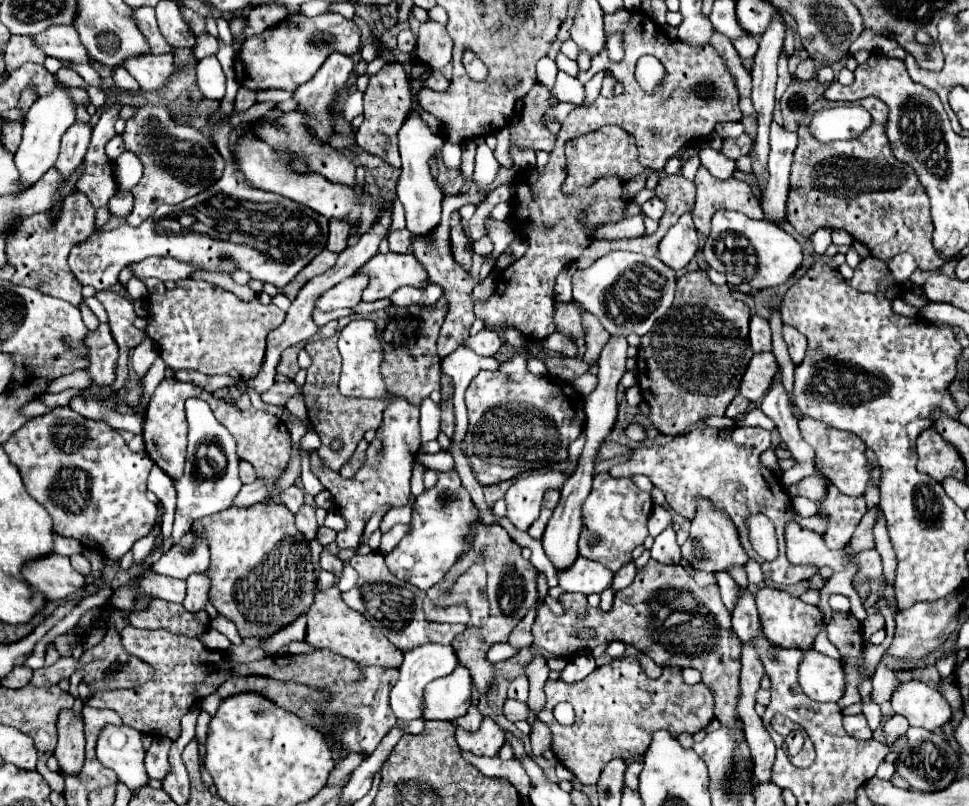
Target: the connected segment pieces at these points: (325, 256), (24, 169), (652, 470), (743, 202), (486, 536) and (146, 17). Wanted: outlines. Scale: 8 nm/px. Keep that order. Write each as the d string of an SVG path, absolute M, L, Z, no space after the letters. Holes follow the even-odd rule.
M328 248L326 250L322 250L306 268L302 268L302 272L298 272L298 276L282 290L290 300L294 300L296 298L296 294L298 294L298 290L310 280L310 278L314 278L314 276L318 276L318 274L322 274L322 272L326 272L334 262L336 262L336 258L338 258L338 254L334 254L334 252L330 252Z
M56 84L56 88L54 88L52 94L38 98L30 106L30 110L26 112L26 118L24 118L22 142L20 142L20 146L18 146L16 154L14 154L14 164L16 164L18 172L20 172L20 186L32 186L32 184L36 184L44 176L44 172L54 166L54 162L58 158L58 152L60 152L60 138L62 138L62 134L66 132L66 128L76 118L74 110L76 110L76 106L66 96L62 84Z
M706 426L706 428L694 428L694 430L678 436L666 446L642 446L642 452L634 450L634 454L628 460L614 464L608 472L614 478L634 476L634 474L648 476L652 480L652 484L658 490L664 492L670 508L674 512L678 512L680 516L688 518L688 520L692 520L692 516L696 512L694 496L706 496L714 504L726 504L726 506L718 506L718 508L722 508L726 514L730 514L730 518L738 526L740 542L746 550L746 554L762 566L764 578L768 578L776 584L796 584L804 578L814 576L818 572L818 568L814 568L814 566L794 566L794 564L788 562L786 550L784 550L784 524L788 520L796 520L802 528L808 528L816 534L822 534L826 530L826 524L822 522L820 516L800 518L792 508L790 496L782 490L780 478L776 478L774 472L770 472L768 468L764 468L758 462L760 452L768 450L770 446L772 446L770 444L770 432L762 430L762 428L734 426L734 428L728 428L728 430L718 430L718 428ZM756 514L768 516L776 526L778 550L780 552L778 552L778 558L772 560L772 562L766 562L764 558L760 558L752 550L752 544L750 544L750 538L748 538L748 532L746 532L746 520L750 516L756 516Z
M698 168L696 174L696 204L692 210L694 226L708 236L710 232L710 218L716 210L728 208L742 212L750 218L764 218L764 212L758 204L758 200L752 196L750 186L738 178L730 180L714 180L706 168Z
M480 520L470 524L470 540L468 540L468 550L462 554L462 560L450 568L450 572L444 576L444 580L456 580L460 574L470 568L470 564L482 564L488 572L488 596L490 596L490 618L482 628L466 628L462 634L456 636L454 640L454 652L458 656L460 664L466 664L472 672L474 684L478 686L480 692L488 688L488 684L494 678L492 664L484 660L486 650L494 642L506 642L510 630L520 622L520 618L532 608L538 600L536 592L536 568L522 558L522 548L506 534L506 530L498 524L482 524Z
M150 6L136 8L136 10L132 10L132 16L134 16L136 26L142 30L144 38L148 40L150 50L152 50L154 54L158 54L158 52L172 52L172 50L174 50L174 46L166 44L166 40L162 38L160 30L158 30L158 26L156 26L154 8L150 8Z

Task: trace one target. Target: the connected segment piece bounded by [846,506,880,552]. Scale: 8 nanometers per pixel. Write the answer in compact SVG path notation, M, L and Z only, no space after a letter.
M878 506L870 508L870 510L864 514L864 520L858 524L858 528L856 528L856 532L854 532L854 538L852 538L852 542L848 544L846 552L858 552L858 550L874 548L872 530L874 530L874 524L876 524L876 520L878 520L878 514L880 514L880 508L878 508Z

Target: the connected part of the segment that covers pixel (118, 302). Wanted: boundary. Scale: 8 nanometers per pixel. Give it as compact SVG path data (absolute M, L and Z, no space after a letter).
M96 292L96 298L102 302L102 306L108 312L108 324L110 324L112 336L120 348L120 358L118 358L118 366L116 366L116 382L112 386L114 390L120 390L126 384L128 372L130 372L128 356L130 356L132 348L136 344L140 344L146 334L134 326L136 314L134 314L134 306L128 298L114 294L114 292Z

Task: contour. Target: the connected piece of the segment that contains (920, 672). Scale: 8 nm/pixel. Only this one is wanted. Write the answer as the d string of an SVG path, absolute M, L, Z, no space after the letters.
M924 666L924 668L914 668L912 671L895 671L898 680L905 682L910 680L920 680L926 682L930 688L936 688L940 682L938 670L934 666Z

